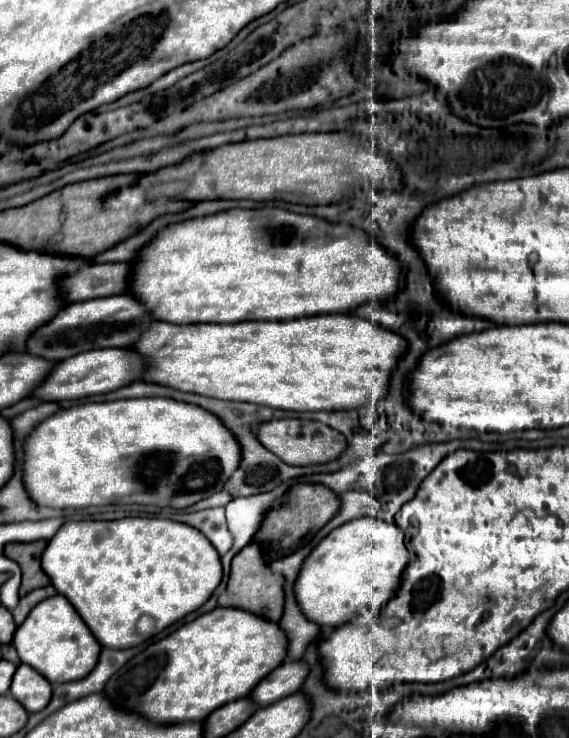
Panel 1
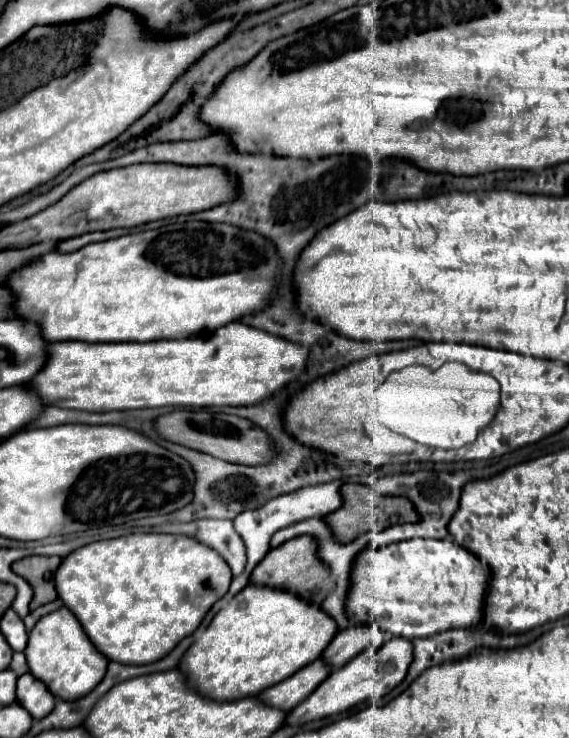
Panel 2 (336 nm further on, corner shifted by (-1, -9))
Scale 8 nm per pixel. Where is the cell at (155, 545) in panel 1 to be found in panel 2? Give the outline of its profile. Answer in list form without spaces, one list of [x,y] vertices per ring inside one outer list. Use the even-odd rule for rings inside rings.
[[[129,534],[77,548],[63,558],[55,586],[95,648],[121,664],[161,660],[225,596],[231,568],[215,550],[185,534]]]

